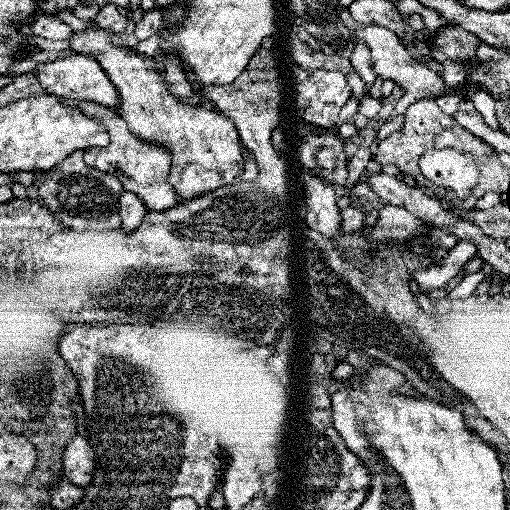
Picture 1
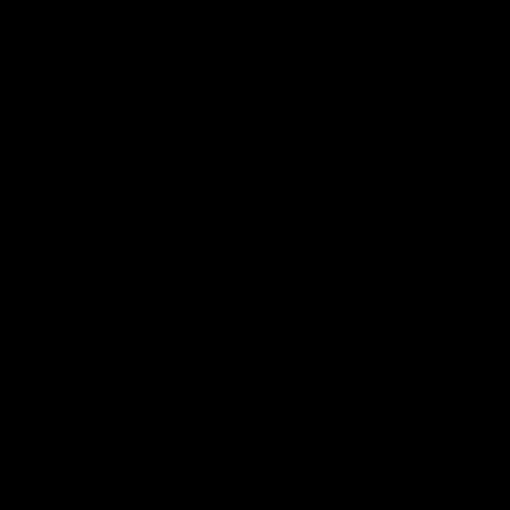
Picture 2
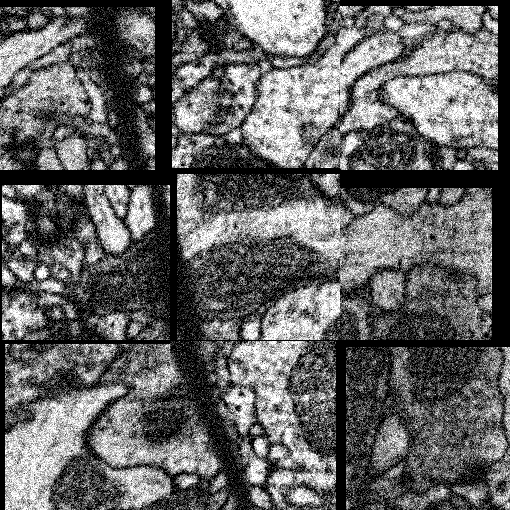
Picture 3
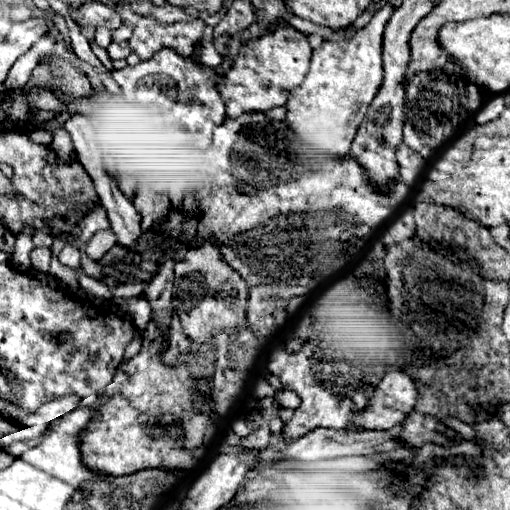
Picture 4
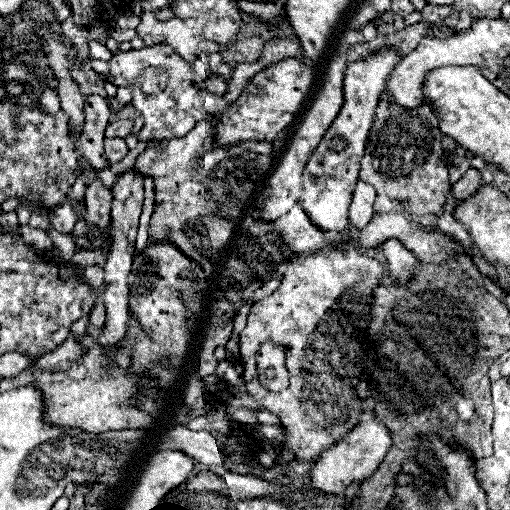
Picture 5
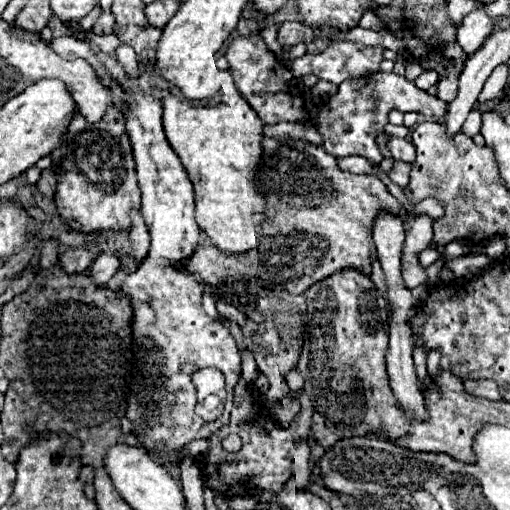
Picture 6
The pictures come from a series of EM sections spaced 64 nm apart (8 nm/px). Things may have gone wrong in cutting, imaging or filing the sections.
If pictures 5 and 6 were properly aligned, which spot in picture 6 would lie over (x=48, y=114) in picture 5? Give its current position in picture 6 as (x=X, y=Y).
(x=474, y=141)

